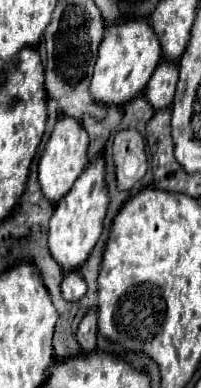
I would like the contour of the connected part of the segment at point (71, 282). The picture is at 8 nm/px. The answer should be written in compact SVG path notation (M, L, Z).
M71 270L71 272L67 272L67 274L63 276L61 292L63 292L63 298L65 298L65 300L79 300L79 298L87 292L85 280L83 280L83 276L79 274L79 270Z

